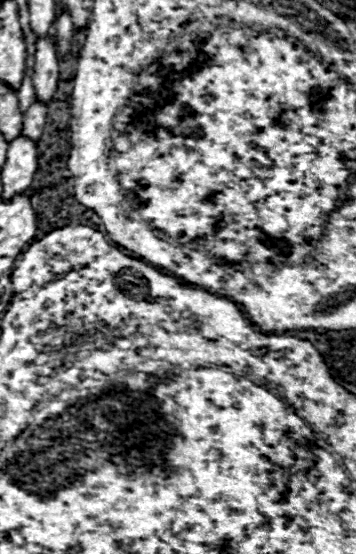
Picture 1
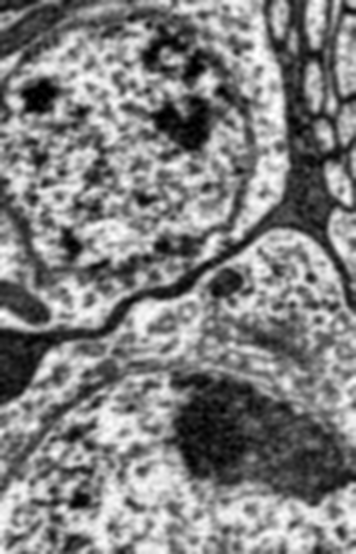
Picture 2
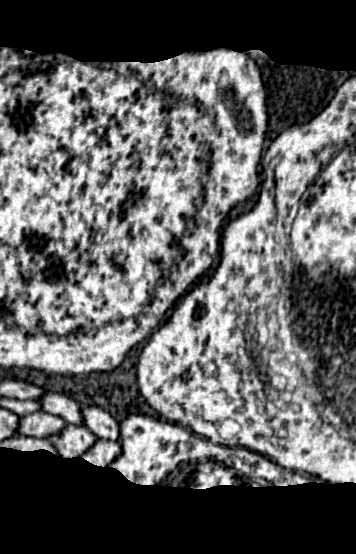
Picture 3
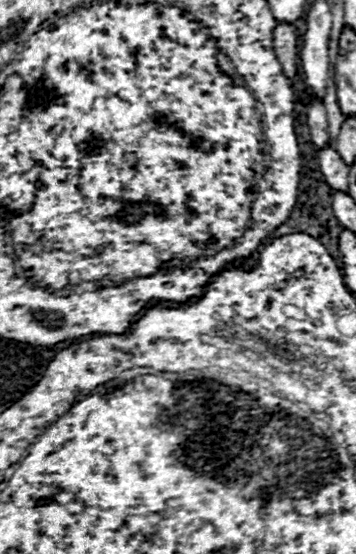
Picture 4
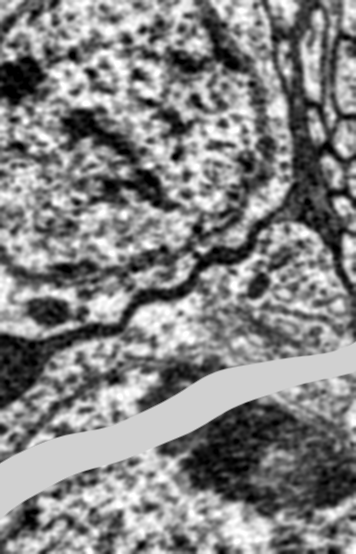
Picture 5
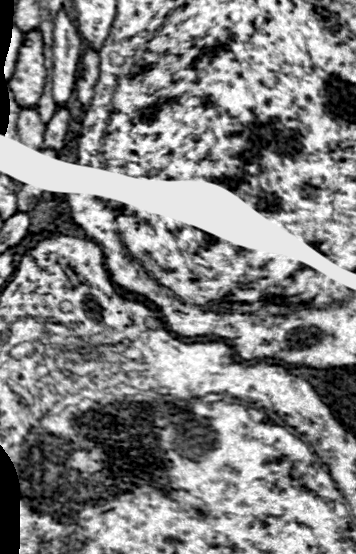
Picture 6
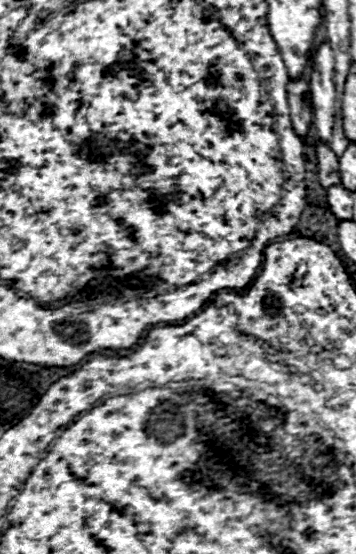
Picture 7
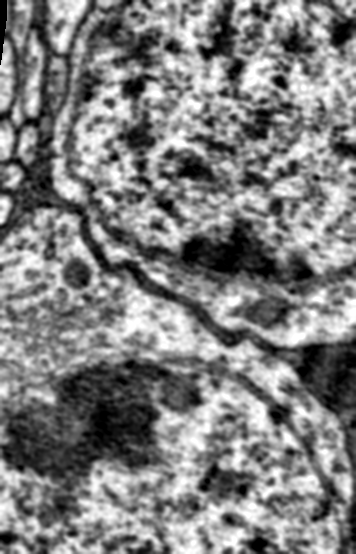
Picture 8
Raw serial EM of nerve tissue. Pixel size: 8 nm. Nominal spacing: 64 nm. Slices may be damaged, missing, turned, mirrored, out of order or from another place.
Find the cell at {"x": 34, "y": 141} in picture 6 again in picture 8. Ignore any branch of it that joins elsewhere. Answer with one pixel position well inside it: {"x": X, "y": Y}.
{"x": 5, "y": 136}

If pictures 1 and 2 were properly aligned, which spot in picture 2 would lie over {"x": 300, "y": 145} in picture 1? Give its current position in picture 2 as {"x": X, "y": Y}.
{"x": 55, "y": 145}

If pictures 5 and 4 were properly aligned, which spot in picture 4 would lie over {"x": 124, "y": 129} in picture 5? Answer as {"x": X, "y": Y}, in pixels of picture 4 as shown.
{"x": 134, "y": 145}

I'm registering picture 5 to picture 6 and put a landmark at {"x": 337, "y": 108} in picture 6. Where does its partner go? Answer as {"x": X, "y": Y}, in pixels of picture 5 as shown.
{"x": 25, "y": 89}

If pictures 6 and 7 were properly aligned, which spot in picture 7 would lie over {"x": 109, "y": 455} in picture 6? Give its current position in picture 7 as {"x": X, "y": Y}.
{"x": 246, "y": 448}

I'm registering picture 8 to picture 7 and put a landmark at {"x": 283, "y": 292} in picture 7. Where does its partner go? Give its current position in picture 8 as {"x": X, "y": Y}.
{"x": 67, "y": 259}

